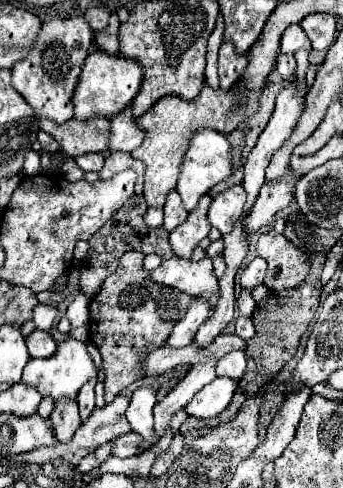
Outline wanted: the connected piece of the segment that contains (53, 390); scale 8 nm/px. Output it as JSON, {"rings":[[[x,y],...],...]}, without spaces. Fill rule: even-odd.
{"rings":[[[69,338],[69,340],[65,340],[65,342],[59,344],[57,356],[47,358],[47,360],[29,360],[27,366],[25,366],[25,370],[23,370],[21,382],[23,384],[31,384],[39,394],[49,396],[49,398],[53,398],[57,402],[61,398],[75,400],[77,394],[79,394],[79,390],[81,390],[81,386],[85,382],[89,382],[91,378],[95,378],[97,374],[99,374],[99,370],[93,364],[93,358],[87,352],[87,344]]]}

